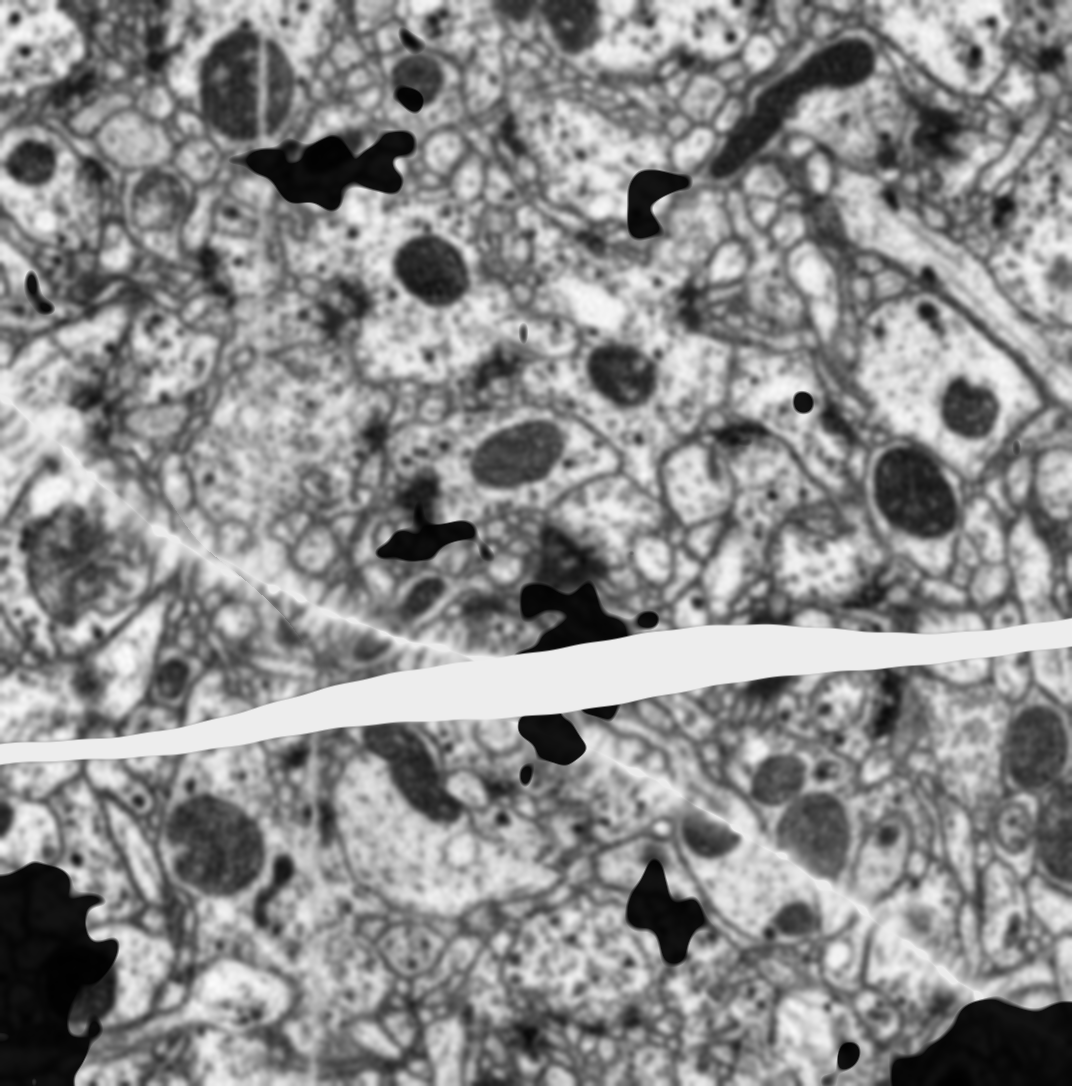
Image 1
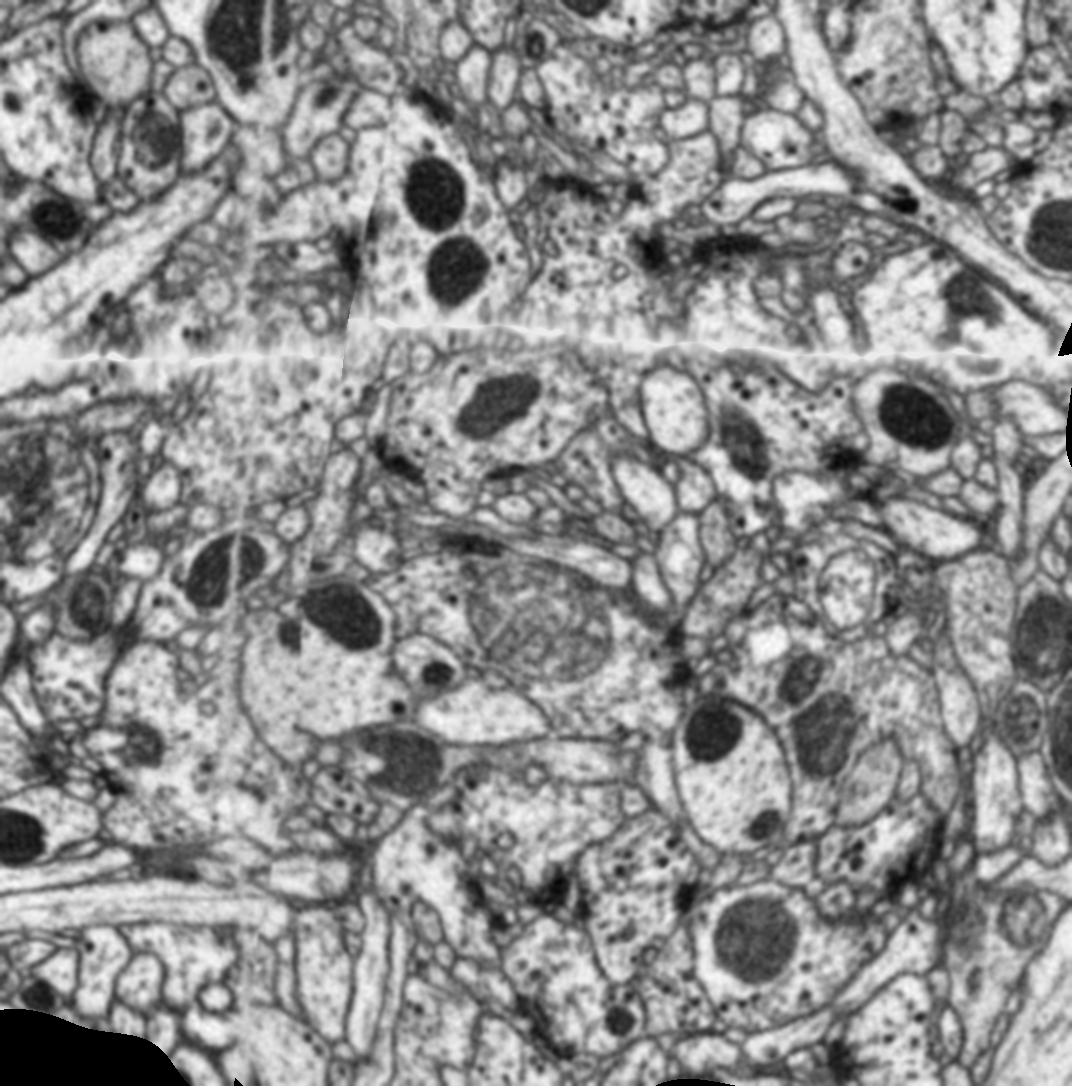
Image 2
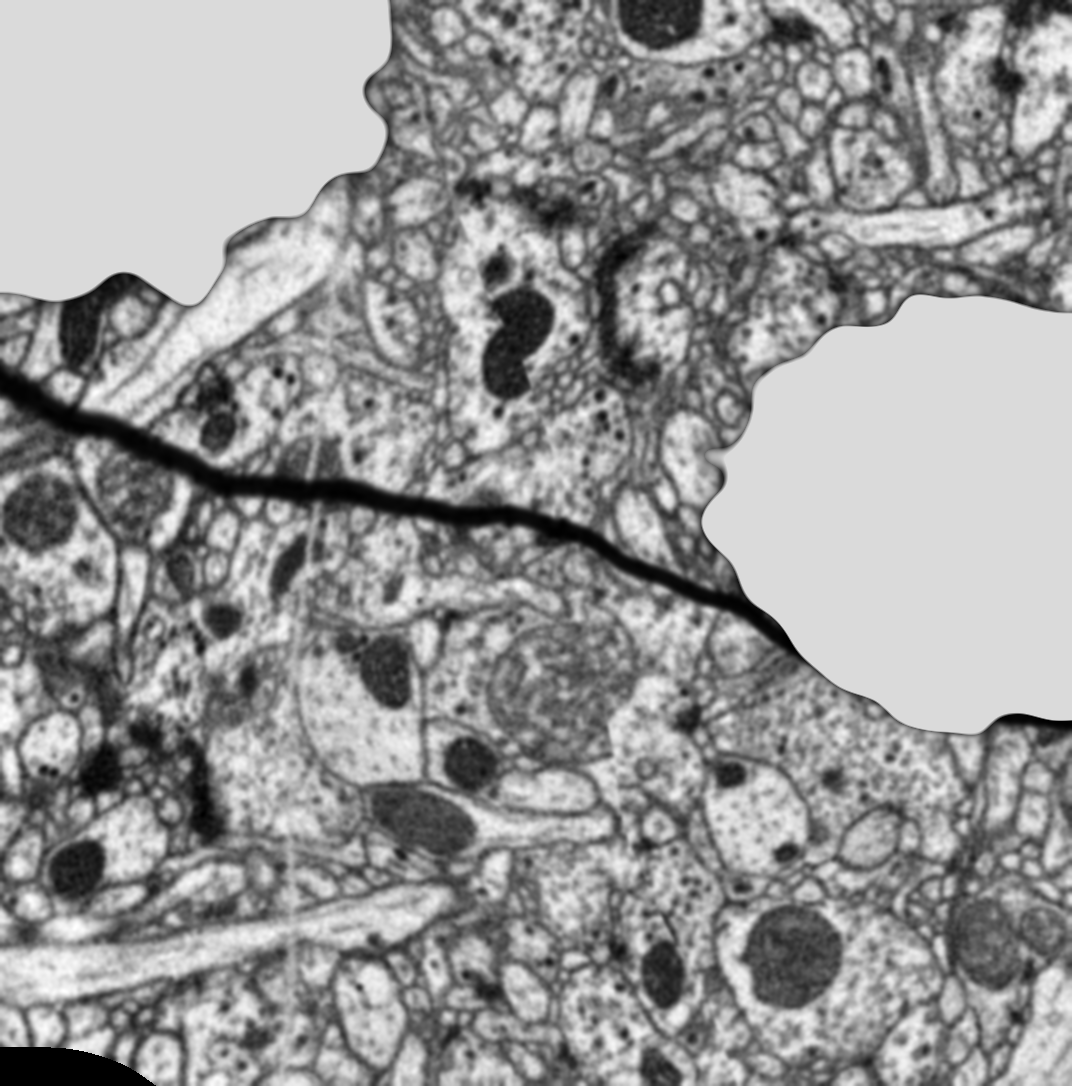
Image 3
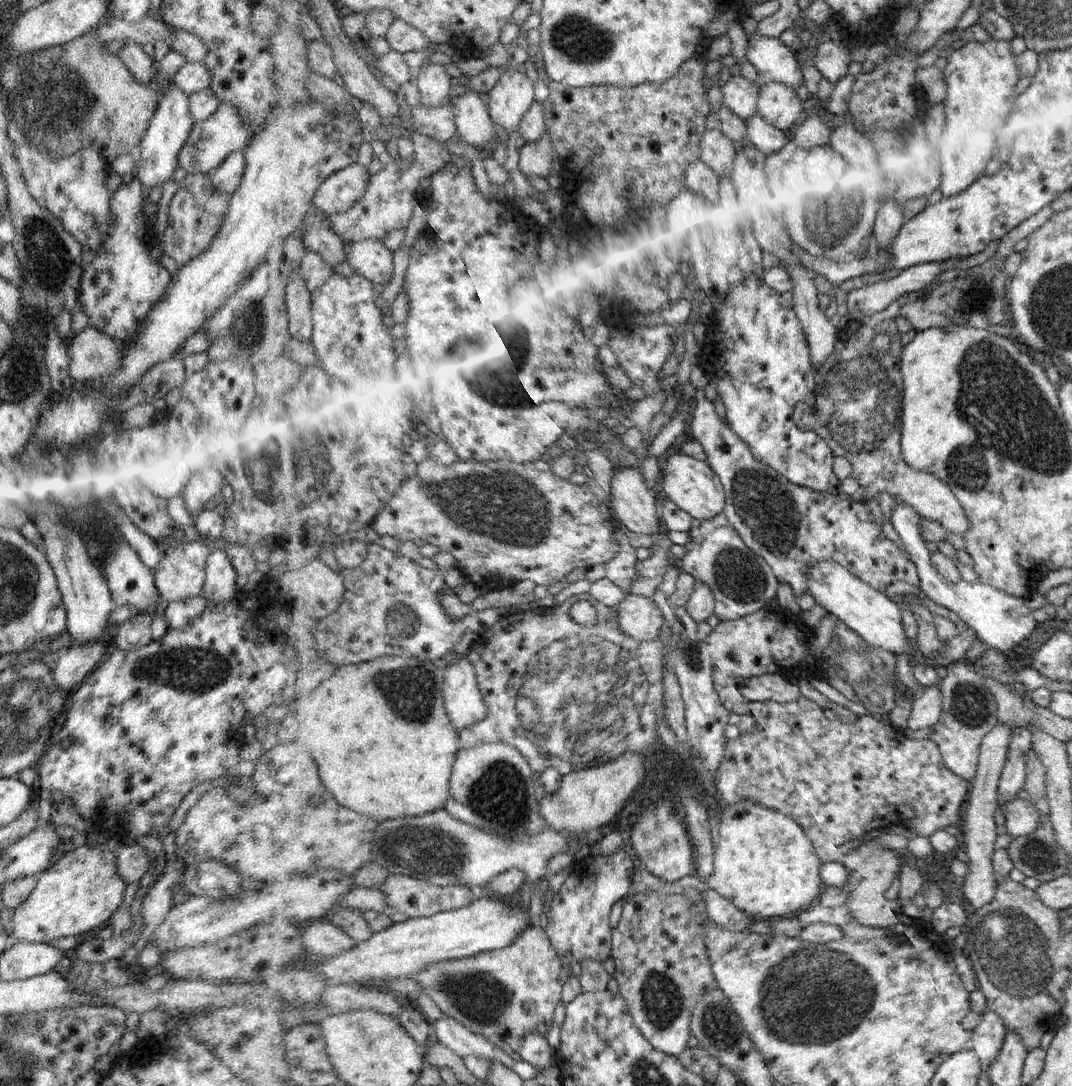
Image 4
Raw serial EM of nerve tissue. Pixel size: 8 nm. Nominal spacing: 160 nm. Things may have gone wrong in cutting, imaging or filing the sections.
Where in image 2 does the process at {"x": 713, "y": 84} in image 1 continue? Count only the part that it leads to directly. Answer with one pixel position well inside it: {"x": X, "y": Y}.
{"x": 700, "y": 77}

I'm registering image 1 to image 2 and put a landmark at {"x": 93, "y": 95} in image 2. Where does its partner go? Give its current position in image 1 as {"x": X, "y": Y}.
{"x": 101, "y": 162}

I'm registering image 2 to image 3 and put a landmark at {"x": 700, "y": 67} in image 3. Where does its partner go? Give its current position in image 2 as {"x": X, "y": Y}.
{"x": 618, "y": 44}

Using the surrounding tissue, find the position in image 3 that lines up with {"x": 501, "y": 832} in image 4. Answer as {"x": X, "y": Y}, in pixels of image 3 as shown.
{"x": 479, "y": 809}

